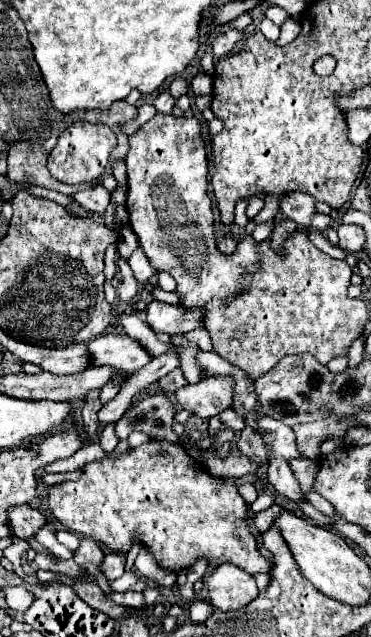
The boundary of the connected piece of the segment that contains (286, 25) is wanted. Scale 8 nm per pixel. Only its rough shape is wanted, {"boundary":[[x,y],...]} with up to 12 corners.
{"boundary":[[291,17],[283,21],[279,45],[291,43],[301,25]]}

